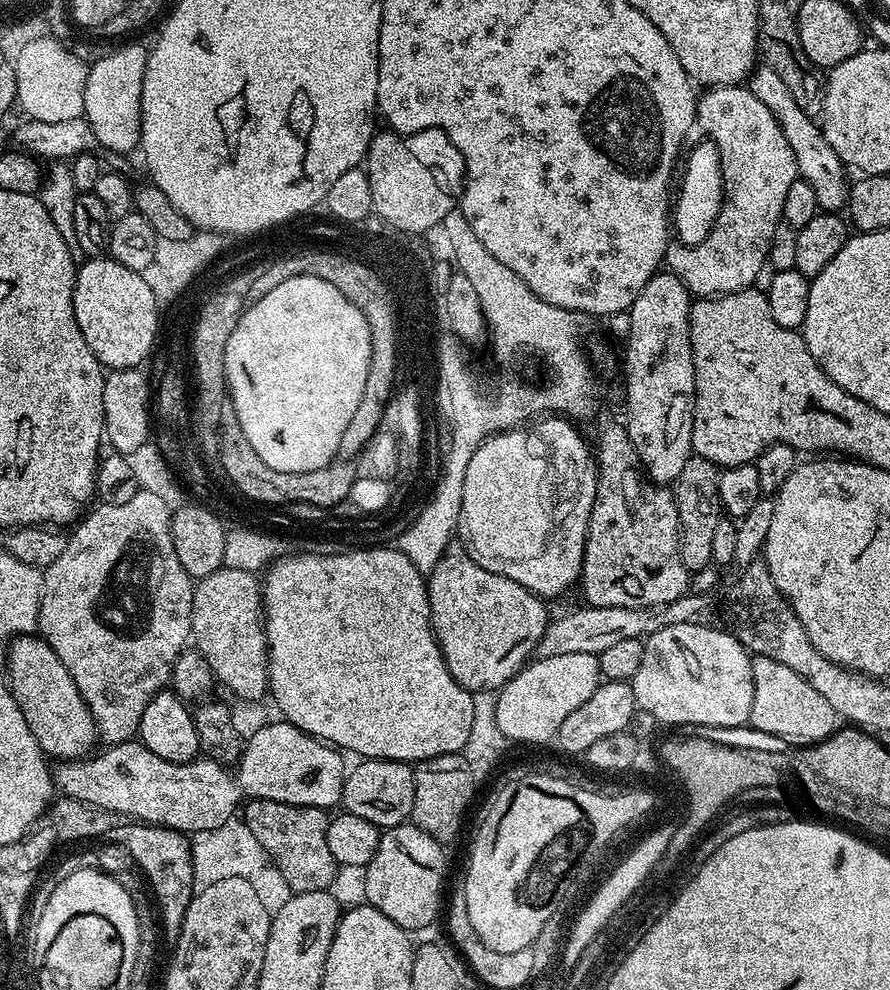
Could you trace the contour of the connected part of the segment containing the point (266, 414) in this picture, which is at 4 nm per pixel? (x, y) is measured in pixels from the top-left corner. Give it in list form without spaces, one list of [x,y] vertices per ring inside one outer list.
[[[320,277],[289,278],[260,301],[245,307],[230,342],[226,342],[224,379],[242,434],[266,466],[278,472],[306,472],[337,459],[342,434],[366,389],[371,352],[371,327],[363,310]]]

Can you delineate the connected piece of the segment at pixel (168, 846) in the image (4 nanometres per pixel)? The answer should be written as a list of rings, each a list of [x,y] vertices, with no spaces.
[[[125,822],[110,830],[106,836],[109,841],[113,840],[114,843],[121,844],[128,851],[129,858],[137,864],[135,867],[142,873],[154,897],[154,904],[158,909],[158,920],[162,925],[163,939],[174,942],[179,938],[180,927],[186,916],[187,907],[190,906],[194,886],[192,845],[189,837],[173,828],[164,828],[161,824],[143,822]]]

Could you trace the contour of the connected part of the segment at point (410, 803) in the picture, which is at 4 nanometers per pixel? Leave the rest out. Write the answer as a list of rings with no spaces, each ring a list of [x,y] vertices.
[[[370,760],[359,761],[356,769],[349,771],[344,778],[342,790],[343,811],[358,814],[366,822],[374,822],[381,830],[396,828],[405,823],[412,815],[414,806],[414,782],[416,773],[411,763],[403,760]]]

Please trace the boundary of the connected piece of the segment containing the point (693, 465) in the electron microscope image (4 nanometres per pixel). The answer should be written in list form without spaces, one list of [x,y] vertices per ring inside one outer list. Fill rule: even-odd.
[[[691,456],[686,466],[682,466],[682,474],[674,481],[674,495],[680,519],[680,557],[689,573],[697,572],[712,564],[714,533],[722,519],[717,465],[704,456]]]

